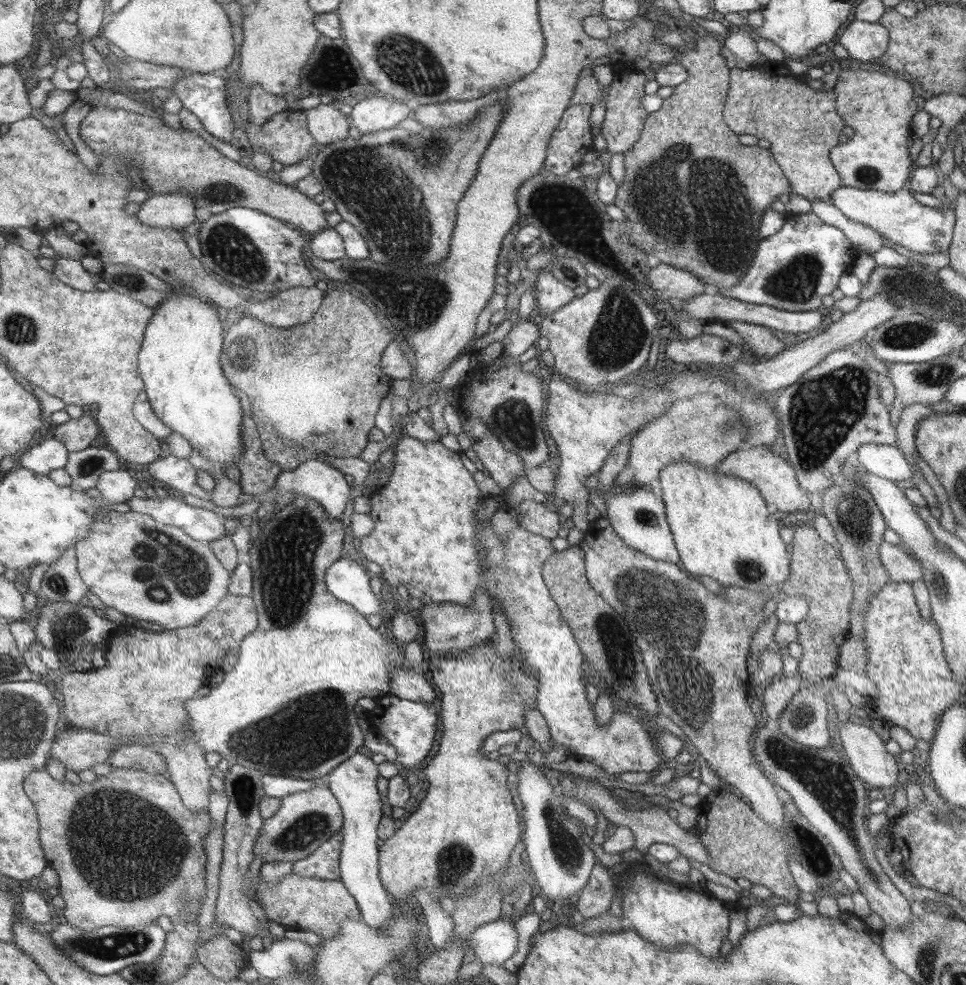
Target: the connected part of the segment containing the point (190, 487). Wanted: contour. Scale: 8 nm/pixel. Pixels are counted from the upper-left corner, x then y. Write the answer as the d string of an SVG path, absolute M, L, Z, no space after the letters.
M163 453L156 461L148 464L148 472L151 478L157 480L157 482L161 482L163 486L166 486L166 488L163 488L162 492L175 492L179 496L188 495L197 499L209 501L209 494L197 486L195 468L193 468L185 458L177 458L174 455Z

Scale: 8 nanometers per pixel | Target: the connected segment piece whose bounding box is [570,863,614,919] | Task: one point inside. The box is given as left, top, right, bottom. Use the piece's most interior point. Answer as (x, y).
(596, 896)

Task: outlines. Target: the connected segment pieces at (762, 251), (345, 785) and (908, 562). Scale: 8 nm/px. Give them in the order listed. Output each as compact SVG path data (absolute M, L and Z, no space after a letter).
M819 209L788 215L775 234L760 241L744 278L731 288L715 288L709 293L787 312L821 310L821 297L831 295L837 288L839 275L851 271L853 256L851 242L835 226L822 221Z
M359 753L352 754L347 761L341 762L336 769L325 776L324 784L334 794L343 812L341 829L342 843L340 846L340 877L348 893L356 899L360 916L369 928L384 928L391 920L391 904L387 900L384 886L377 878L377 822L381 820L379 794L375 788L377 766L371 758L365 758Z
M881 541L879 547L880 562L889 573L891 582L915 582L922 580L921 565L900 546Z

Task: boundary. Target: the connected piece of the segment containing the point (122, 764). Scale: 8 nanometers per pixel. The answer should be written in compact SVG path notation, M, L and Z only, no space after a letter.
M135 744L120 746L110 756L109 763L119 768L145 770L149 775L167 775L165 759L153 749Z

